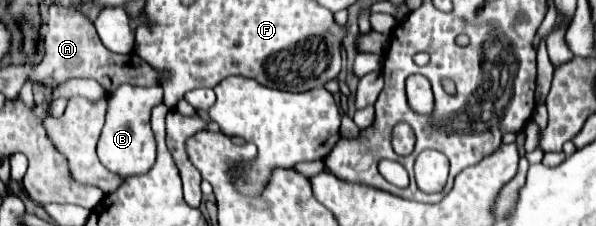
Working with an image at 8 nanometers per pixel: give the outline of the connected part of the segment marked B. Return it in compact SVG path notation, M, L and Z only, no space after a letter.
M121 85L108 100L106 124L102 128L102 136L98 142L98 158L100 162L114 174L122 178L138 176L148 172L156 160L156 142L150 130L150 110L162 102L160 86Z

